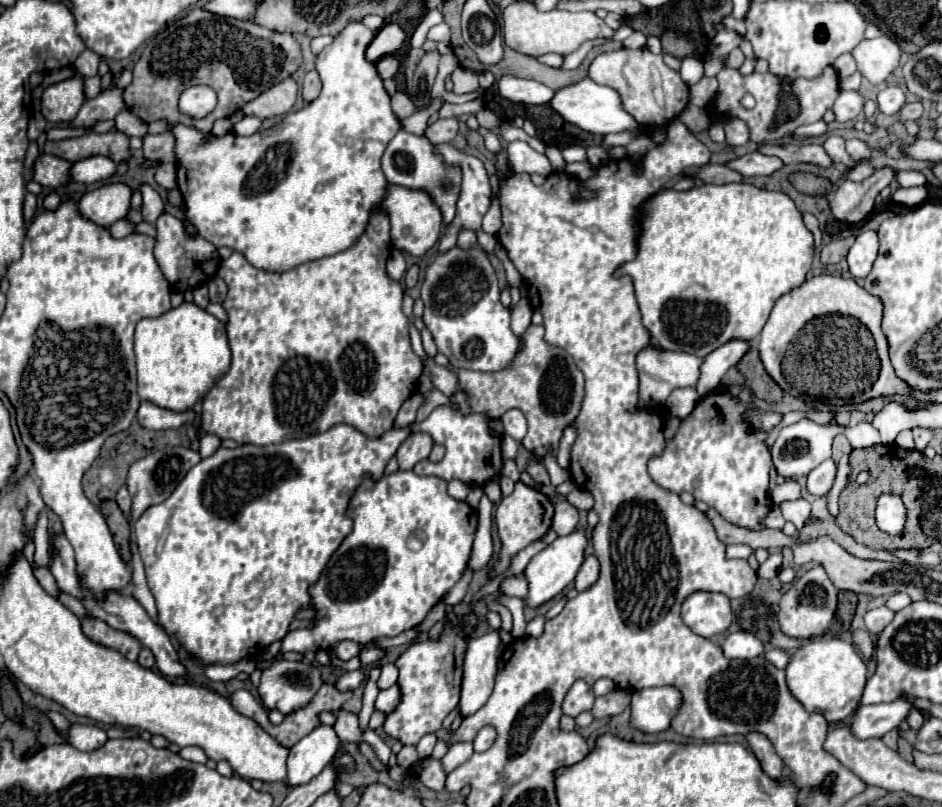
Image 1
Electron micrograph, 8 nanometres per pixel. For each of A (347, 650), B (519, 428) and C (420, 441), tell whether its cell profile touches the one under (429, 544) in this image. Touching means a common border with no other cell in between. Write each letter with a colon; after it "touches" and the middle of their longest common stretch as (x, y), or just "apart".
A: touches (347, 639)
B: apart
C: touches (407, 470)

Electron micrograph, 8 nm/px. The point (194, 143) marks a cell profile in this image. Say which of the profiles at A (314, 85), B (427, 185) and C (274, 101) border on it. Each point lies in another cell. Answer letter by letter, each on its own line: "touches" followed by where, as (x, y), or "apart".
A: touches (320, 88)
B: touches (382, 156)
C: touches (288, 112)

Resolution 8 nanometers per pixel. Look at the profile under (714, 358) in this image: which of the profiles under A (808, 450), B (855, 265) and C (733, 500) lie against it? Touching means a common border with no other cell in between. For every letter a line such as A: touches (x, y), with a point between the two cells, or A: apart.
A: apart
B: apart
C: touches (709, 394)

